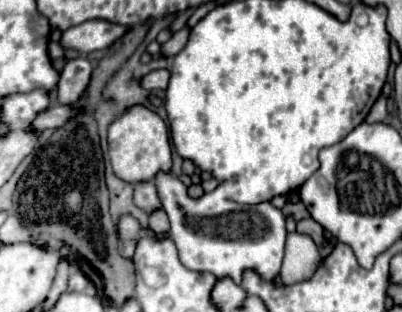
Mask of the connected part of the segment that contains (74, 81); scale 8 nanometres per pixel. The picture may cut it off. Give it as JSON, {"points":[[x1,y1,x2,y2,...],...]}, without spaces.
{"points":[[88,58,68,60,64,70,60,72,60,82,56,88,58,102,72,104,76,102,76,98,82,98,90,78,92,78,92,64,88,62]]}

